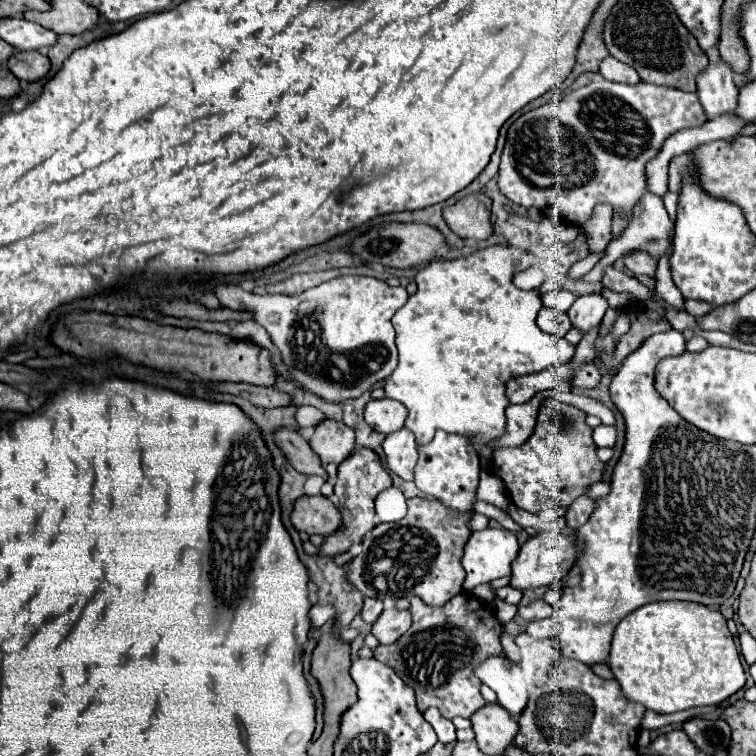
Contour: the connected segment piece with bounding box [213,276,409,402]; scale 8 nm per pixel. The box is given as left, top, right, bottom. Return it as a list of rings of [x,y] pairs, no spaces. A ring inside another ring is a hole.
[[[341,276],[309,288],[297,296],[259,296],[253,292],[245,292],[241,286],[235,284],[217,284],[213,292],[221,306],[253,312],[253,320],[271,334],[275,346],[281,350],[281,358],[285,364],[289,364],[293,380],[299,382],[305,390],[319,394],[327,402],[345,402],[359,398],[363,392],[369,392],[377,382],[385,380],[397,366],[397,346],[391,316],[409,298],[403,286],[391,288],[387,282],[369,276]]]

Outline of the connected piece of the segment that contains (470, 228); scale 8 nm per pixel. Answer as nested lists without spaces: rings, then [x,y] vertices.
[[[483,192],[467,194],[457,204],[443,210],[447,226],[457,236],[473,240],[487,240],[493,234],[489,214],[491,214],[491,198]]]

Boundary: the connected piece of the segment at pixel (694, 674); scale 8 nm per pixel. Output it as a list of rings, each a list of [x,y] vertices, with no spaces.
[[[651,602],[631,612],[615,628],[609,666],[629,700],[661,714],[695,706],[715,706],[745,686],[745,672],[725,616],[697,602]]]

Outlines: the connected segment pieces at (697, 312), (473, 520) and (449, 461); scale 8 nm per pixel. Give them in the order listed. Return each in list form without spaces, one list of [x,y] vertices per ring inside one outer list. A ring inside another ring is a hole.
[[[685,300],[685,310],[695,316],[695,318],[701,318],[705,316],[713,306],[709,302],[699,302],[699,300]]]
[[[473,512],[473,514],[471,514],[471,518],[469,518],[469,528],[471,528],[471,532],[479,532],[479,530],[489,528],[489,522],[491,522],[491,520],[489,520],[487,516]]]
[[[437,432],[431,444],[419,448],[419,462],[415,466],[415,484],[423,494],[437,498],[443,506],[447,506],[455,514],[473,512],[473,506],[477,502],[475,492],[479,486],[479,454],[473,442],[463,434]]]

